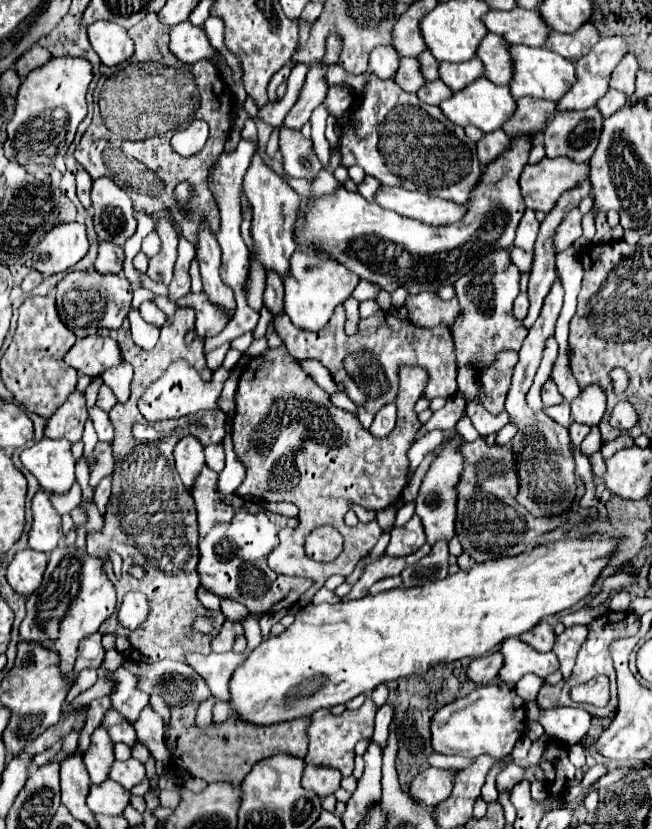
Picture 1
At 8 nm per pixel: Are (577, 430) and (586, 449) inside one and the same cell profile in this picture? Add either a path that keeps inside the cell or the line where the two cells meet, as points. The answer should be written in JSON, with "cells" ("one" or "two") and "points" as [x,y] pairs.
{"cells":"two","points":[[579,448],[583,440],[588,436],[591,430],[591,426]]}

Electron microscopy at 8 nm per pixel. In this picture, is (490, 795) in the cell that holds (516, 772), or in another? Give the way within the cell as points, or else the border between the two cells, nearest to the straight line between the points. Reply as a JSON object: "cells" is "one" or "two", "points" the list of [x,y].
{"cells":"two","points":[[499,793],[496,787],[495,780],[498,776],[498,773],[503,769],[503,765]]}

